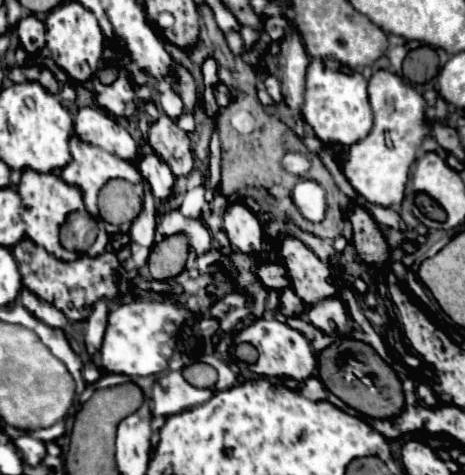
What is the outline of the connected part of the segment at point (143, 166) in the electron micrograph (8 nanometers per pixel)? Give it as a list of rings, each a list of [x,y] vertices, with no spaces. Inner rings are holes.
[[[156,154],[142,156],[138,160],[138,170],[144,176],[144,180],[150,184],[154,196],[158,196],[160,200],[168,200],[172,196],[176,176],[168,168],[168,164],[162,162],[160,156],[156,156]]]

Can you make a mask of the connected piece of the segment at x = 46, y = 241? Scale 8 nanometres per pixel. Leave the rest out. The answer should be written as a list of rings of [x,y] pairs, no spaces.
[[[34,170],[22,172],[22,180],[16,186],[16,190],[22,198],[22,220],[26,222],[28,238],[32,238],[32,242],[42,246],[44,250],[48,250],[48,254],[52,254],[54,258],[76,260],[78,254],[64,250],[62,244],[58,242],[58,230],[60,230],[60,224],[66,220],[68,212],[86,210],[80,190],[76,190],[76,186],[68,186],[68,182],[64,182],[60,176],[56,176],[52,172],[40,174],[40,172],[34,172]]]

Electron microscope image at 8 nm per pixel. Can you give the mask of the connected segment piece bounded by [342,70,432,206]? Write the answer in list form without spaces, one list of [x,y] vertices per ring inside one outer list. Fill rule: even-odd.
[[[378,70],[368,82],[368,98],[374,112],[374,126],[370,134],[344,150],[342,172],[352,188],[366,200],[380,206],[400,204],[408,182],[408,168],[416,158],[416,150],[430,134],[428,104],[420,92],[390,70]],[[390,134],[390,146],[388,142]]]

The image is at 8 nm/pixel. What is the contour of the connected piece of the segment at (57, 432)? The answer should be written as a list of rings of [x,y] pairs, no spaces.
[[[63,419],[49,428],[39,429],[32,432],[32,435],[34,438],[46,443],[49,441],[56,441],[56,439],[64,434],[65,430],[65,419]]]

